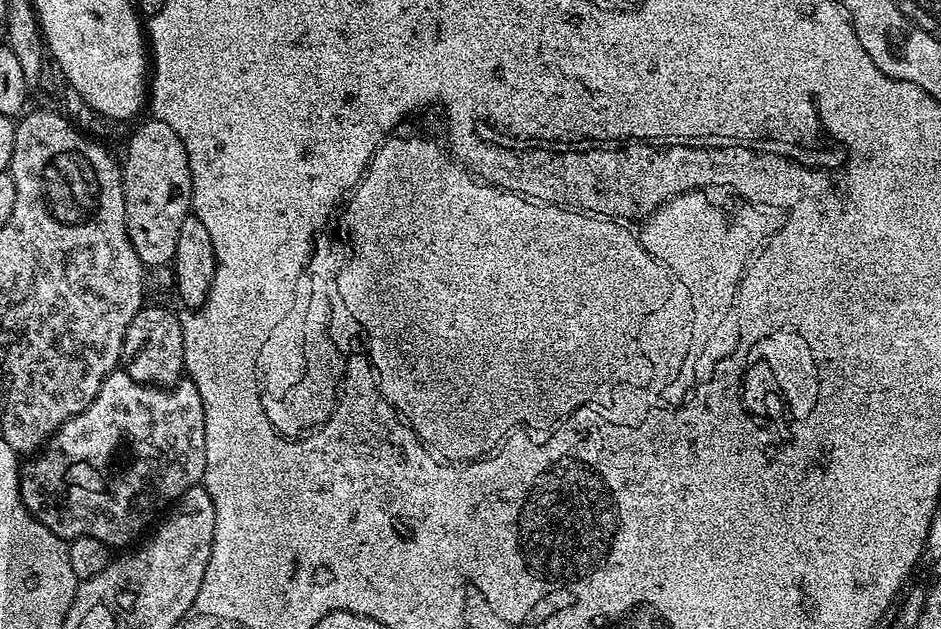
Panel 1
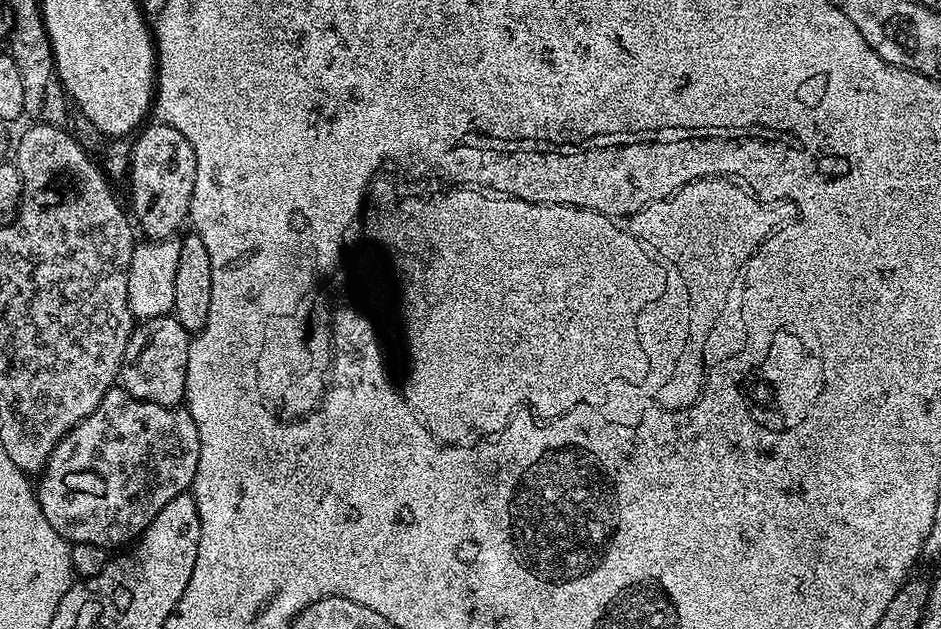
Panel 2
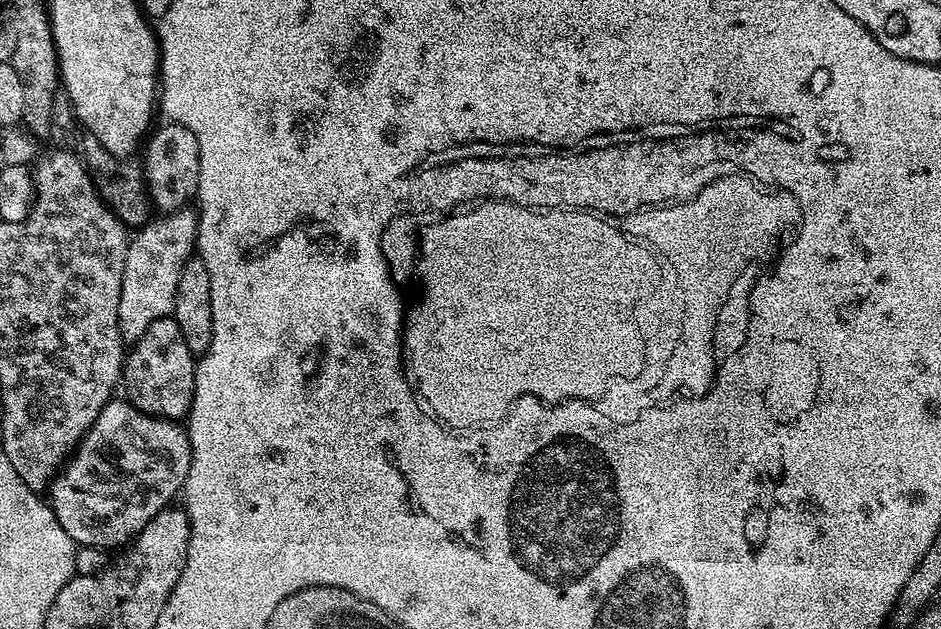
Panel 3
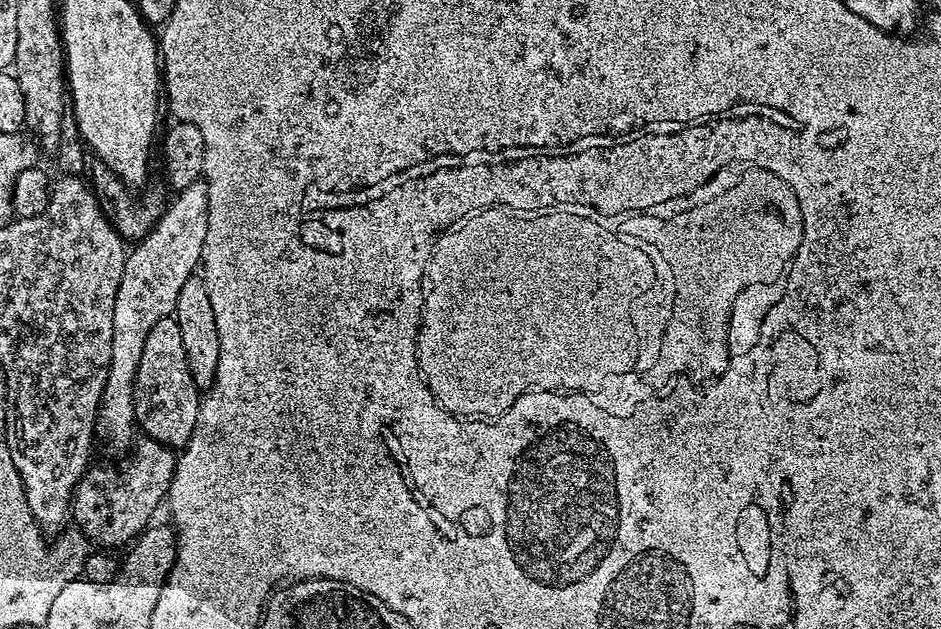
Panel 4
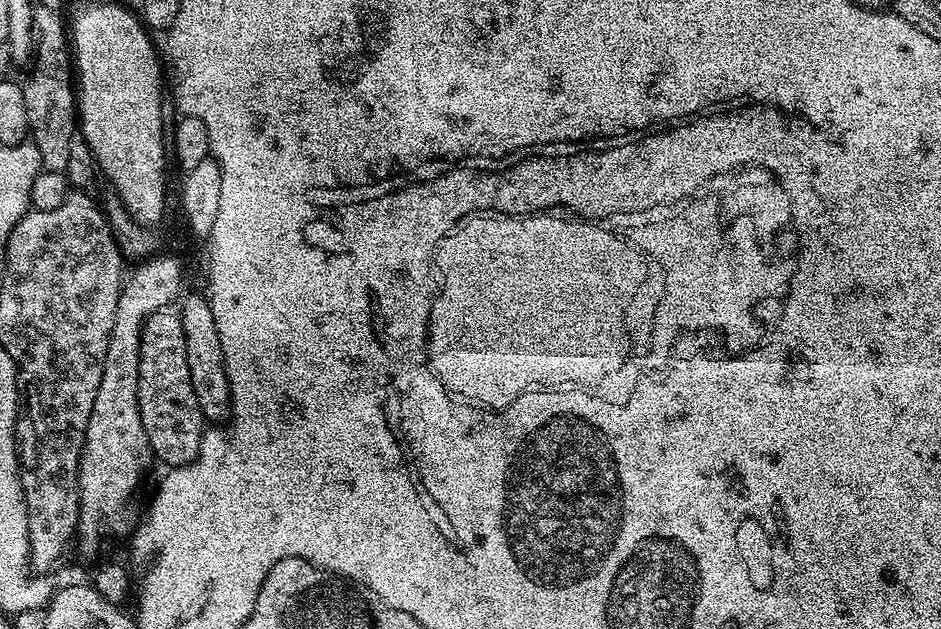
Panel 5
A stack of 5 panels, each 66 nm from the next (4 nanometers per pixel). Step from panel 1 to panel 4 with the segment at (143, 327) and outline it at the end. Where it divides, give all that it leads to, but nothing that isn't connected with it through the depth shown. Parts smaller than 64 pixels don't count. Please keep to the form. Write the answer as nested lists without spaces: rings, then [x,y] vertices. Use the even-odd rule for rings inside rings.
[[[172,316],[162,318],[154,326],[154,330],[150,330],[146,338],[146,347],[142,350],[142,362],[138,362],[138,374],[134,382],[134,414],[139,431],[147,439],[157,440],[170,449],[187,448],[194,434],[194,422],[198,422],[201,399],[201,389],[197,388],[194,378],[190,378],[186,362],[186,346],[182,346],[182,334],[178,331],[178,322]]]

